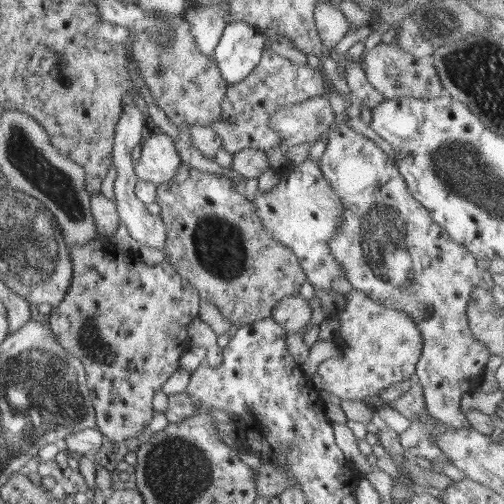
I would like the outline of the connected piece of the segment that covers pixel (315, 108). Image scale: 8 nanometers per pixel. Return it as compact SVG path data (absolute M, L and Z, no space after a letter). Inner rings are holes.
M326 95L314 96L290 104L272 114L270 127L280 133L283 148L309 142L313 144L320 135L328 131L335 116Z

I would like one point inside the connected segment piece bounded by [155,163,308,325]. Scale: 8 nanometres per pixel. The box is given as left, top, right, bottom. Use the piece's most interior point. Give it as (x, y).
(215, 240)

